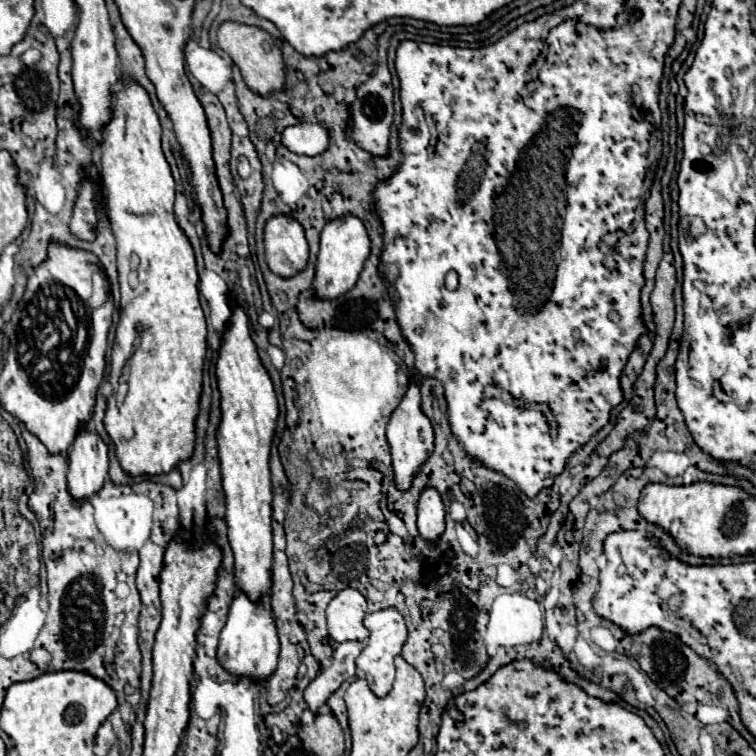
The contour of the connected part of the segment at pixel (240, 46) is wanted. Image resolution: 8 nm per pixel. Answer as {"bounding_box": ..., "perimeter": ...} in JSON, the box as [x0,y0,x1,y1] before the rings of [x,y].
{"bounding_box":[217,21,283,93],"perimeter":[[[223,21],[217,29],[217,45],[233,59],[239,67],[245,83],[255,93],[275,93],[275,89],[283,89],[283,57],[273,37],[255,25],[243,25],[237,21]]]}

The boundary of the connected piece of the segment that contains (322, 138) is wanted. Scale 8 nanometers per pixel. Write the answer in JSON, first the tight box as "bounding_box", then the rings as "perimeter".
{"bounding_box":[281,123,329,155],"perimeter":[[[297,123],[281,133],[281,143],[297,155],[319,155],[327,149],[329,133],[319,123]]]}

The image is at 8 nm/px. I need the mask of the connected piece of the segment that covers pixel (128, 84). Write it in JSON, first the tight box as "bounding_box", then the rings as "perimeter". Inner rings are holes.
{"bounding_box":[99,77,207,475],"perimeter":[[[123,77],[121,79],[121,91],[115,95],[117,101],[113,105],[113,117],[111,123],[105,125],[103,129],[103,141],[101,141],[101,153],[103,159],[99,163],[101,167],[101,187],[103,193],[107,197],[105,205],[107,205],[107,217],[109,217],[109,225],[115,237],[115,247],[117,247],[117,269],[119,269],[119,285],[121,285],[121,309],[119,309],[119,325],[117,325],[117,333],[115,333],[115,345],[113,345],[113,353],[111,353],[111,373],[109,373],[109,381],[111,385],[117,383],[117,377],[121,375],[123,365],[129,359],[129,379],[127,379],[127,395],[123,399],[123,403],[117,403],[115,397],[107,399],[107,413],[105,413],[105,431],[109,435],[109,439],[115,445],[115,457],[121,465],[121,469],[131,475],[165,475],[169,471],[173,471],[177,467],[177,463],[187,461],[193,455],[195,449],[195,421],[199,415],[199,399],[201,399],[201,389],[203,389],[203,361],[205,361],[205,351],[207,351],[207,343],[205,343],[205,335],[207,335],[207,327],[205,327],[205,317],[203,317],[203,309],[199,303],[199,291],[197,291],[197,267],[195,267],[195,257],[193,257],[193,249],[191,243],[187,239],[187,235],[183,233],[183,229],[177,225],[175,215],[173,215],[173,201],[175,201],[175,183],[173,183],[173,175],[169,169],[169,163],[161,151],[161,125],[157,119],[157,113],[153,111],[151,99],[147,97],[147,91]],[[131,259],[137,259],[137,287],[129,285],[129,273],[131,273]]]}

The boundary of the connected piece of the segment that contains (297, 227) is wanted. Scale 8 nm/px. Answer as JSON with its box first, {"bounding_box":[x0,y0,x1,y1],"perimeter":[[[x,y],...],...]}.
{"bounding_box":[265,215,309,277],"perimeter":[[[273,215],[265,223],[265,259],[273,273],[293,277],[309,259],[303,225],[291,215]]]}

